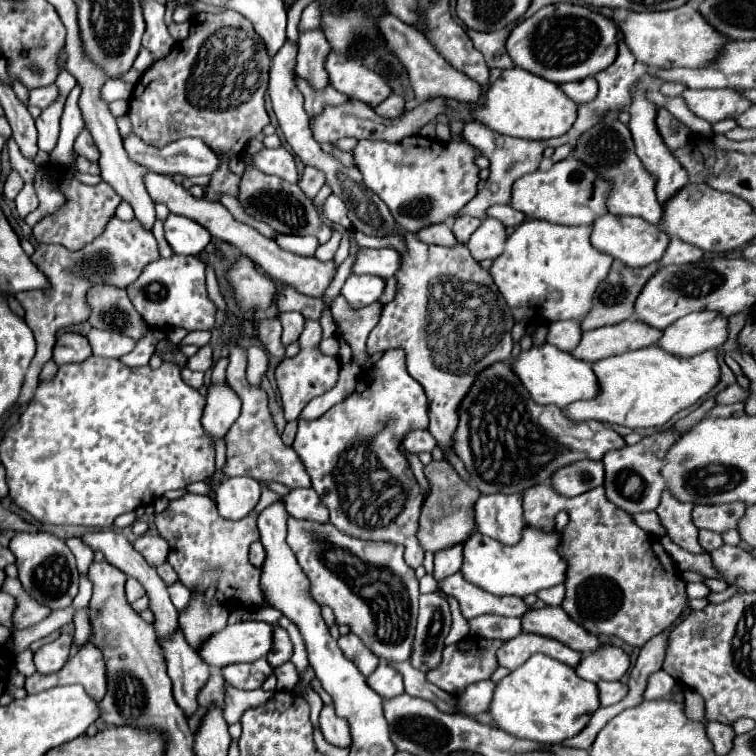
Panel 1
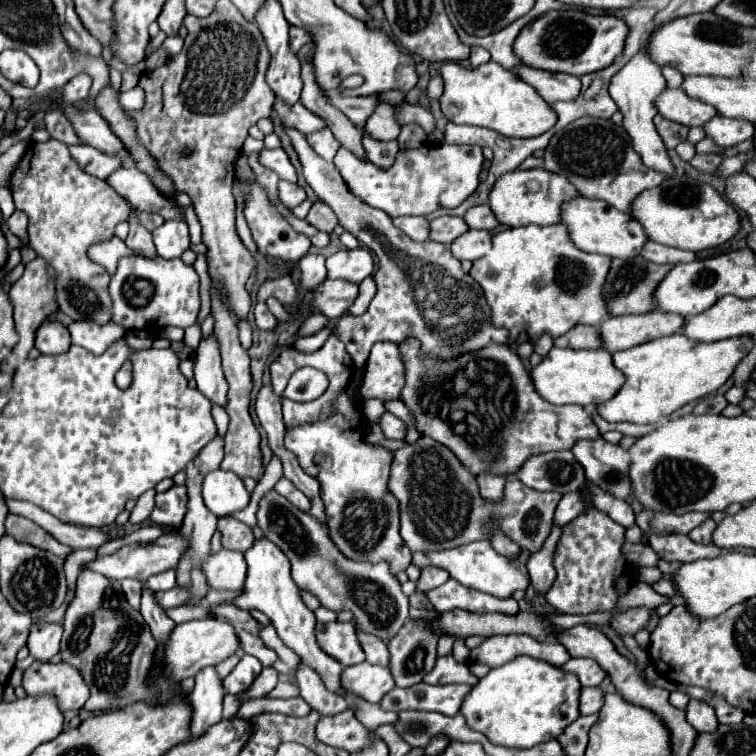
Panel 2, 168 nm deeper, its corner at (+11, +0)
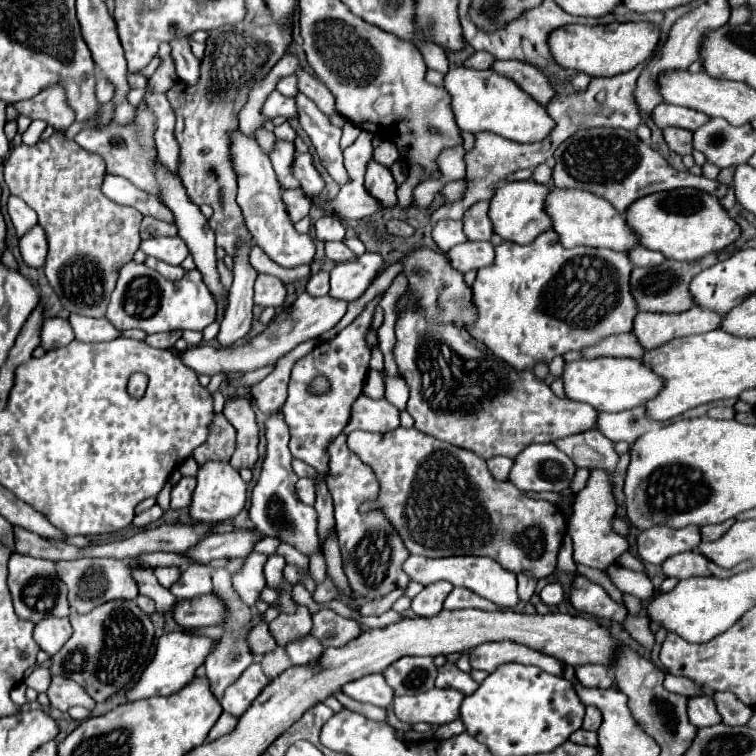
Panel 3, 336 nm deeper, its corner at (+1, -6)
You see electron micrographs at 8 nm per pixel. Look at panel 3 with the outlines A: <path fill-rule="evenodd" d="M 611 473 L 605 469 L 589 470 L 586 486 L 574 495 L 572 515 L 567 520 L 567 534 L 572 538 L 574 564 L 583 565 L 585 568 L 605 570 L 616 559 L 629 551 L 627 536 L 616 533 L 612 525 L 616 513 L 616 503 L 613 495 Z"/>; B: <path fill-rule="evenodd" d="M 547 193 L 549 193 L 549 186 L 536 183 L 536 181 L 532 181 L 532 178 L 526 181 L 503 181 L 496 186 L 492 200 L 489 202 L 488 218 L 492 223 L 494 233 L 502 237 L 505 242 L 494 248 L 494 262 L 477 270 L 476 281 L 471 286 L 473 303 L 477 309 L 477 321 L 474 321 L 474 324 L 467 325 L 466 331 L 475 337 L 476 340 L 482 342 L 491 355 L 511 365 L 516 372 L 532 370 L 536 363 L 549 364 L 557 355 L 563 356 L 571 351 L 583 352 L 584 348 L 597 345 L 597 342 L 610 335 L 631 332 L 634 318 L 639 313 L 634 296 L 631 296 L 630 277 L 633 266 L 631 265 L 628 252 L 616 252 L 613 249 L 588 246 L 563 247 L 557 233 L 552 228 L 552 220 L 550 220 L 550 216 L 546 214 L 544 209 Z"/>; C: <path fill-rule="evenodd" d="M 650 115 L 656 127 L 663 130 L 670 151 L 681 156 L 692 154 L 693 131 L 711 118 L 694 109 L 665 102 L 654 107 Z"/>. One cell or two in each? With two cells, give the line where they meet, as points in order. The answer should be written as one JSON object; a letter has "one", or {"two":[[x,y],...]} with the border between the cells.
{"A":"one","B":{"two":[[551,228],[541,232],[526,244],[519,244],[510,240],[505,241]]},"C":{"two":[[662,129],[666,126],[679,126],[692,131]]}}

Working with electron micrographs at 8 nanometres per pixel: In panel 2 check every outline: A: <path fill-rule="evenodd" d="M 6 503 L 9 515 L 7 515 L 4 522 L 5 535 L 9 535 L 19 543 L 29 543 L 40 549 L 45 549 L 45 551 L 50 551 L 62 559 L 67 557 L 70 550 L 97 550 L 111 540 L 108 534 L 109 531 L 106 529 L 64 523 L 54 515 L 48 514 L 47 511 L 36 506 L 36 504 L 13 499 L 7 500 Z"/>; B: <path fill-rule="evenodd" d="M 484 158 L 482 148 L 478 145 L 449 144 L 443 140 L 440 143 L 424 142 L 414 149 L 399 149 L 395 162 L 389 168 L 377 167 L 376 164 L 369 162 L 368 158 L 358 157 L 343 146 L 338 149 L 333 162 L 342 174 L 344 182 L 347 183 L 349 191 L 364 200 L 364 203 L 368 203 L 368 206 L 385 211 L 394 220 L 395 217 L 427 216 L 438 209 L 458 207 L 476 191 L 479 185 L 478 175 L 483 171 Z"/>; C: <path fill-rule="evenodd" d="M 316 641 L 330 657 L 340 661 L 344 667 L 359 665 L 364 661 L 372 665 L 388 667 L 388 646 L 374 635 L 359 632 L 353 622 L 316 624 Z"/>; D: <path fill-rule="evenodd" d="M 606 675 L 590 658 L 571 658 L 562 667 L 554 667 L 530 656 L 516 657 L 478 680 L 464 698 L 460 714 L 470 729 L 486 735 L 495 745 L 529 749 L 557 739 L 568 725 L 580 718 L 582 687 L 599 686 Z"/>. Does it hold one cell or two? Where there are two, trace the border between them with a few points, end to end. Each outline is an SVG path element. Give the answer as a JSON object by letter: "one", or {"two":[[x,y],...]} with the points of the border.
{"A":{"two":[[9,513],[21,514],[36,522],[71,549]]},"B":"one","C":{"two":[[356,627],[356,634],[365,660]]},"D":{"two":[[560,667],[567,672],[572,672],[579,680],[581,687]]}}

